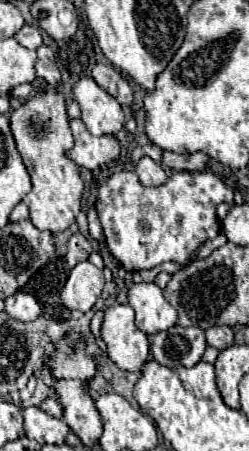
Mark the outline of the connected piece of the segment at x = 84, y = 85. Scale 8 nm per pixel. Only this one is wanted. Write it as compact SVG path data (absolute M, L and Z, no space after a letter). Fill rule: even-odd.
M82 77L74 85L74 101L80 105L82 121L92 135L114 135L124 127L120 103L100 89L92 77Z

